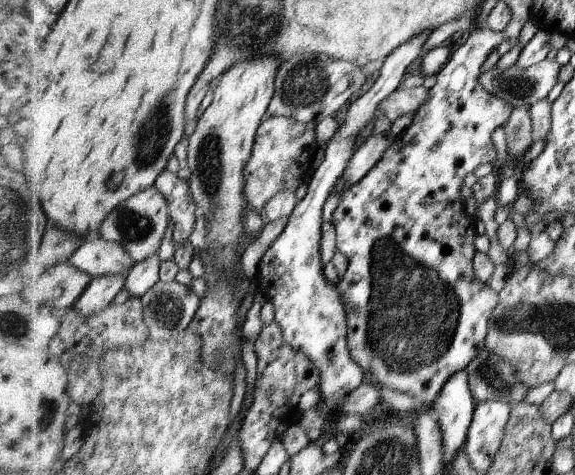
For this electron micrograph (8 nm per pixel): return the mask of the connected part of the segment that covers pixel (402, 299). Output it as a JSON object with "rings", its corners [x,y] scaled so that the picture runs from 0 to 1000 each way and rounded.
{"rings":[[[847,53],[835,57],[824,55],[823,61],[809,74],[807,82],[790,97],[790,105],[777,126],[777,133],[758,158],[758,175],[746,189],[744,213],[723,234],[717,259],[703,274],[683,305],[670,318],[666,331],[638,362],[638,368],[621,385],[609,392],[595,392],[593,373],[583,389],[579,402],[590,406],[593,417],[588,434],[579,446],[579,478],[584,486],[584,524],[590,526],[605,545],[605,566],[595,589],[590,589],[588,611],[598,625],[598,640],[605,648],[605,733],[612,754],[635,781],[642,781],[666,811],[677,819],[717,832],[727,851],[753,848],[762,827],[770,819],[777,800],[788,787],[805,781],[835,739],[842,737],[842,714],[847,709],[850,672],[856,655],[868,636],[868,621],[857,613],[847,598],[826,577],[826,562],[821,554],[823,533],[826,533],[826,474],[819,457],[809,453],[805,419],[798,411],[805,373],[819,364],[837,343],[854,343],[861,339],[861,314],[854,301],[854,280],[864,267],[877,267],[878,259],[890,242],[892,223],[878,217],[871,206],[847,196],[847,189],[837,179],[837,143],[847,128],[850,114],[864,105],[866,95],[880,82],[878,67],[859,67]]]}

